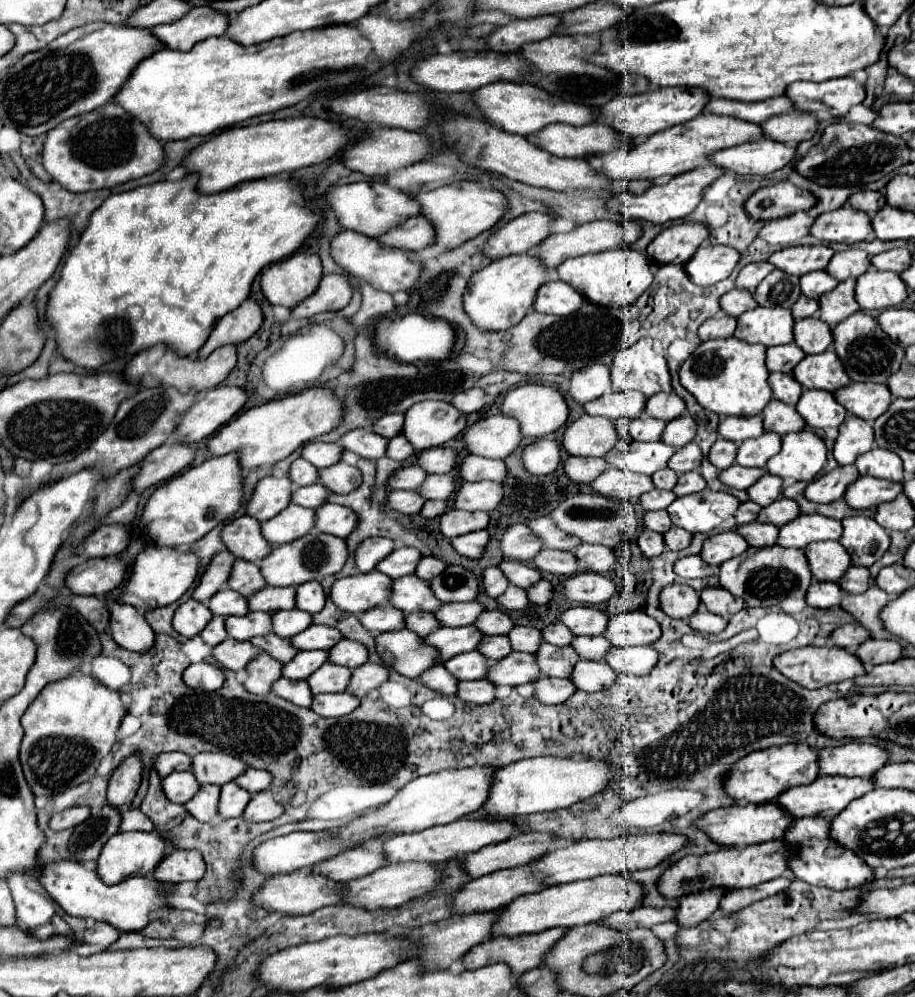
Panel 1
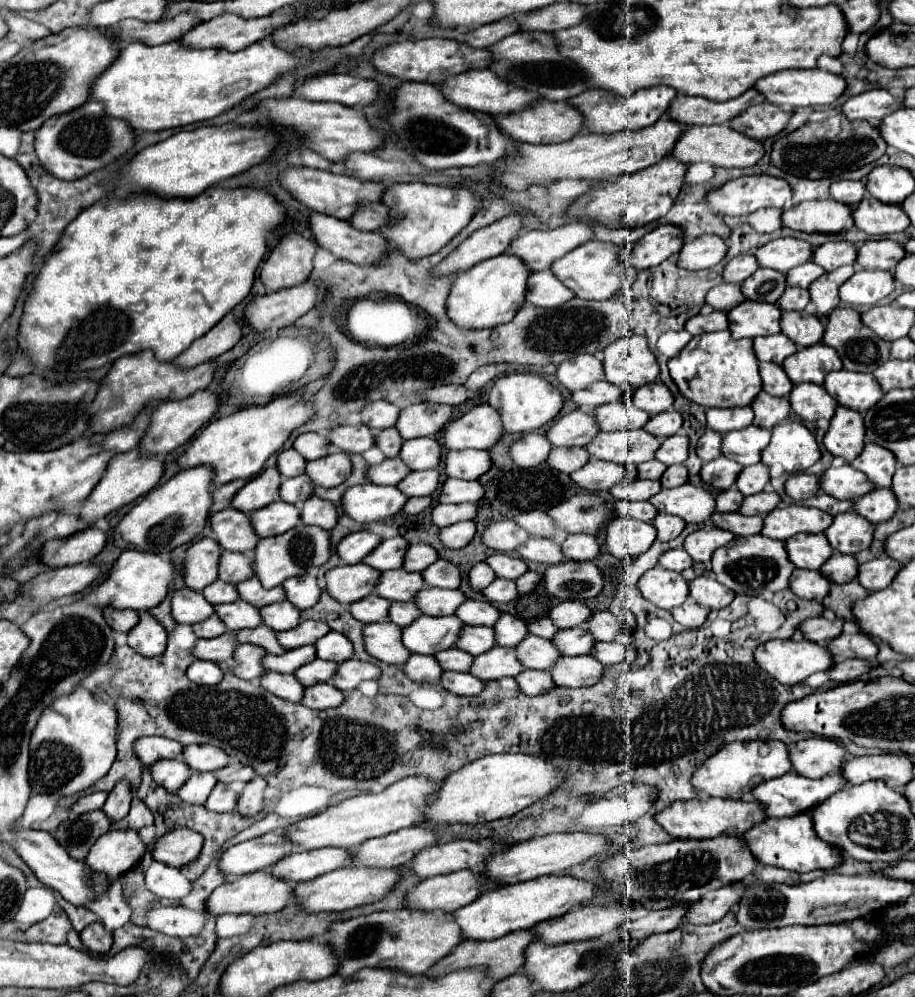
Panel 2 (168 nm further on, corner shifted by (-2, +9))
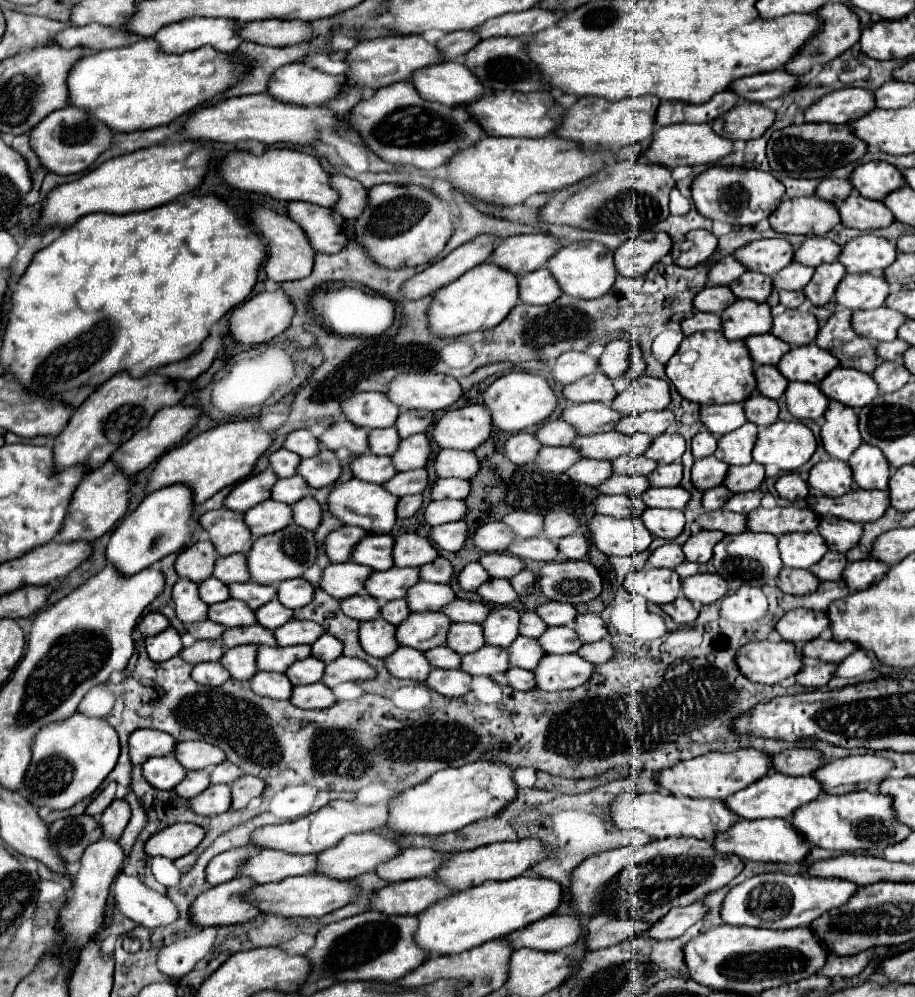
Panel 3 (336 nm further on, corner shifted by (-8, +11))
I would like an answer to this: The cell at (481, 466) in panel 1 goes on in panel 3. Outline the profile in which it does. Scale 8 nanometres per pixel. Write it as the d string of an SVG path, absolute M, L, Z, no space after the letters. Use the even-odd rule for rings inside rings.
M439 450L433 468L439 478L463 478L469 480L471 476L477 474L479 470L479 460L473 452L463 452L463 450Z

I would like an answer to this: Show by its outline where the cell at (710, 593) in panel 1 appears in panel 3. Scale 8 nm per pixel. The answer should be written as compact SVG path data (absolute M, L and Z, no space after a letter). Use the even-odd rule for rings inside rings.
M697 572L683 578L683 596L697 604L711 604L721 600L727 594L727 582L719 574Z

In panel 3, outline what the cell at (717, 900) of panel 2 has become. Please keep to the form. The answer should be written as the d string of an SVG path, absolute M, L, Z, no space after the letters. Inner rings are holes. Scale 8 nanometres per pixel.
M689 904L689 906L683 906L683 908L671 908L671 912L663 920L655 922L641 938L651 938L651 940L679 938L705 912L707 912L707 908L703 904Z

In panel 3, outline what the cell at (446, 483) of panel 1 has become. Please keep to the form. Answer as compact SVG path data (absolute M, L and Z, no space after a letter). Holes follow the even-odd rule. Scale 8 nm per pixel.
M409 470L409 472L399 472L391 480L383 484L387 492L395 494L397 498L407 496L407 494L421 494L427 488L427 470Z

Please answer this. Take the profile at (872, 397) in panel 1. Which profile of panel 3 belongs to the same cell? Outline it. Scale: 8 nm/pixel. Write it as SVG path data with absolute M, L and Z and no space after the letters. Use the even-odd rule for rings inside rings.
M837 366L825 376L823 384L819 384L819 390L827 398L847 404L851 408L867 406L877 396L877 384L871 374L841 366Z

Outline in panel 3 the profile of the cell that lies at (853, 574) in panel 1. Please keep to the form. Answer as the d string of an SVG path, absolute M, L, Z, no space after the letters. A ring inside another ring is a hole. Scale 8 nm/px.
M827 552L815 566L809 570L819 580L841 580L841 572L847 566L847 558L843 552Z

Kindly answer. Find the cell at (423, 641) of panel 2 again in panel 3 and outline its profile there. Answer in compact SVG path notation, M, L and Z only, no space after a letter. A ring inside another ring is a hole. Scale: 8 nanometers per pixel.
M413 612L397 626L395 640L403 646L417 648L421 652L441 646L447 640L451 620L441 612Z

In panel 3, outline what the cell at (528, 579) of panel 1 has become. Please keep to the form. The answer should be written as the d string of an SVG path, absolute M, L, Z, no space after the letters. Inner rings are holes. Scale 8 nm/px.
M493 552L493 554L483 554L479 558L479 564L487 570L487 574L491 578L501 578L505 576L507 580L513 578L517 572L523 570L523 562L517 558L517 556L511 556L511 554L499 554L499 552Z

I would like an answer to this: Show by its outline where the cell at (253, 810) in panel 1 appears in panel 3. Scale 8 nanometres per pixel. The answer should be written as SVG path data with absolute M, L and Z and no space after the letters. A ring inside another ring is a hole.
M241 776L239 780L235 780L235 784L231 786L231 808L233 810L243 810L251 798L261 796L261 792L265 790L265 782L259 780L257 776Z

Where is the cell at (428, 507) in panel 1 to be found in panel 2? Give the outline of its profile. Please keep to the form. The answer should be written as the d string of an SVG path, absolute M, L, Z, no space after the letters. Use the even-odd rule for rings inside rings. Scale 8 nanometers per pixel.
M431 496L409 498L409 502L405 504L403 512L407 512L407 514L419 514L419 512L423 512L423 510L425 510L425 508L429 508L429 506L431 506Z

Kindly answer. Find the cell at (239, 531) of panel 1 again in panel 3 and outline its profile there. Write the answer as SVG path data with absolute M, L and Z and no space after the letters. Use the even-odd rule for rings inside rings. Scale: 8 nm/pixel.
M227 508L211 510L199 518L199 524L203 526L203 530L209 532L215 552L219 556L227 556L235 552L247 554L253 544L251 532L243 522L243 514L239 512Z

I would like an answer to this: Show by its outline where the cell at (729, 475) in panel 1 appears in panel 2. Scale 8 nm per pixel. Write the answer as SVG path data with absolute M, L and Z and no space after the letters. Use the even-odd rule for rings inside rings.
M721 456L717 460L711 460L703 464L701 478L715 490L727 490L735 484L737 474L743 470L743 466L737 466L737 462L729 462L729 458Z

